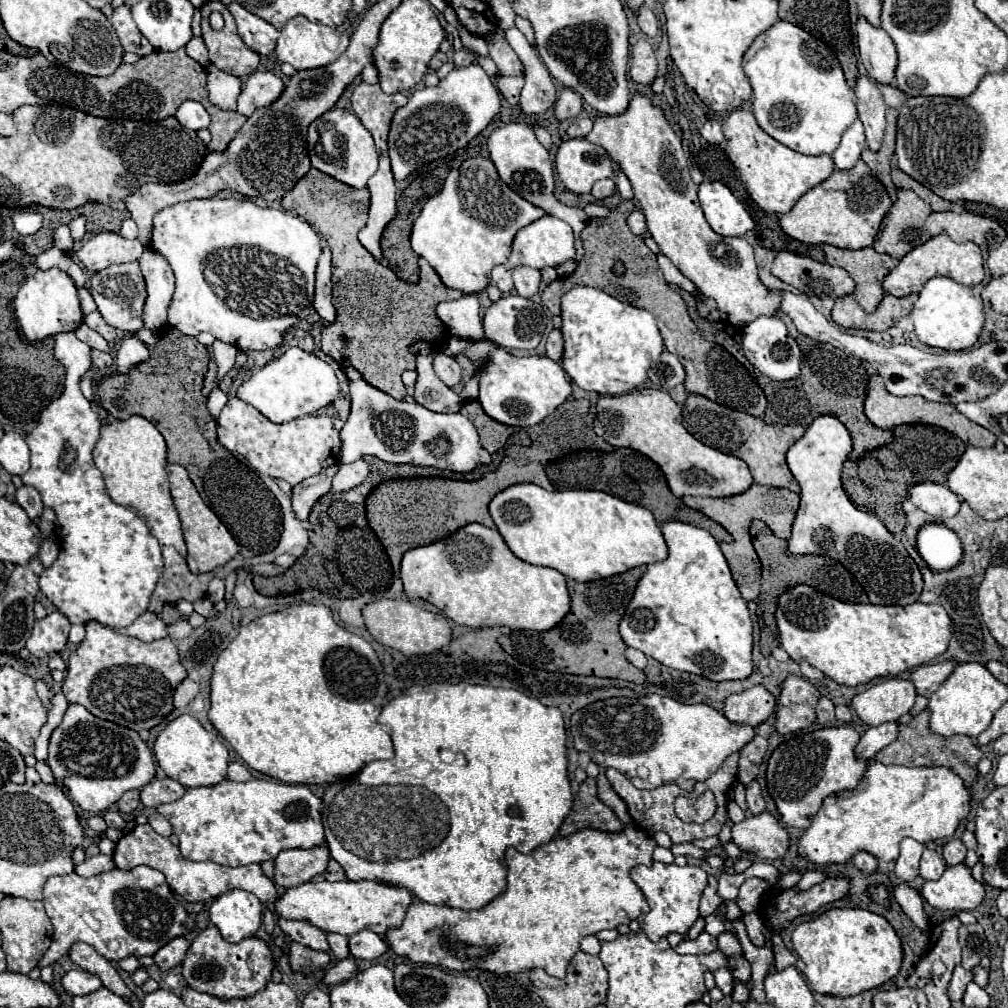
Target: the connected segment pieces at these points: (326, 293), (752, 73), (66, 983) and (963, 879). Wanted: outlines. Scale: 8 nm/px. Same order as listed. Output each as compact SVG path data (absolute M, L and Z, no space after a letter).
M325 249L317 263L317 279L315 279L315 311L325 321L335 319L335 307L331 305L331 251Z
M777 21L765 33L761 33L743 57L745 75L753 87L753 113L765 133L783 143L785 147L803 155L831 155L843 137L843 133L855 123L857 109L853 91L849 89L837 55L819 39L799 29L789 21Z
M73 969L73 971L65 973L65 977L61 981L63 981L63 987L67 989L67 993L71 993L71 995L87 995L87 993L93 993L99 987L103 987L99 977L95 977L89 971L83 971L83 969Z
M967 865L947 867L939 881L927 881L923 885L925 901L941 911L971 911L985 897L985 883L971 875Z

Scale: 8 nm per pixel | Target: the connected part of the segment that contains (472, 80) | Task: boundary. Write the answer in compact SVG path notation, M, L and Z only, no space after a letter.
M477 63L453 69L437 87L423 87L411 93L405 107L397 109L389 131L389 157L395 179L405 179L417 167L455 153L477 137L501 111L501 97Z

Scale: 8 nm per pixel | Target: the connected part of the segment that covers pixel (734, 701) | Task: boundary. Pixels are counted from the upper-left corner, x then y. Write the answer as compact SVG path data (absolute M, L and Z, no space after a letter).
M755 685L737 695L729 695L725 699L725 717L733 723L745 725L759 725L769 719L775 711L775 697L763 687Z

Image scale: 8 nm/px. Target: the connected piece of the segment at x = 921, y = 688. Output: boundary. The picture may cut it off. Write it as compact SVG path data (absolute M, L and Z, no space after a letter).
M941 661L935 665L921 665L913 671L911 681L917 687L919 695L931 695L939 689L939 685L943 685L943 681L953 673L953 669L957 667L955 661Z

